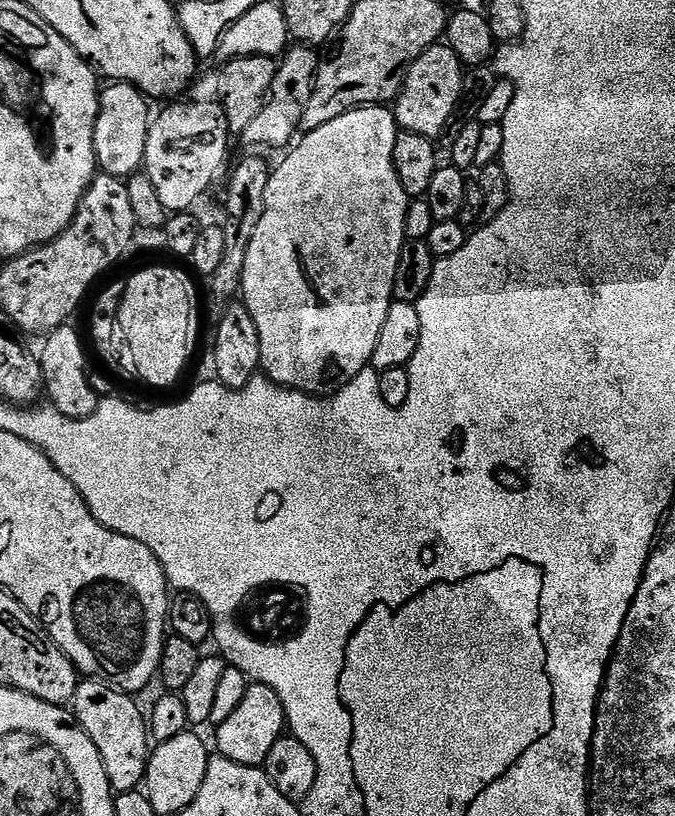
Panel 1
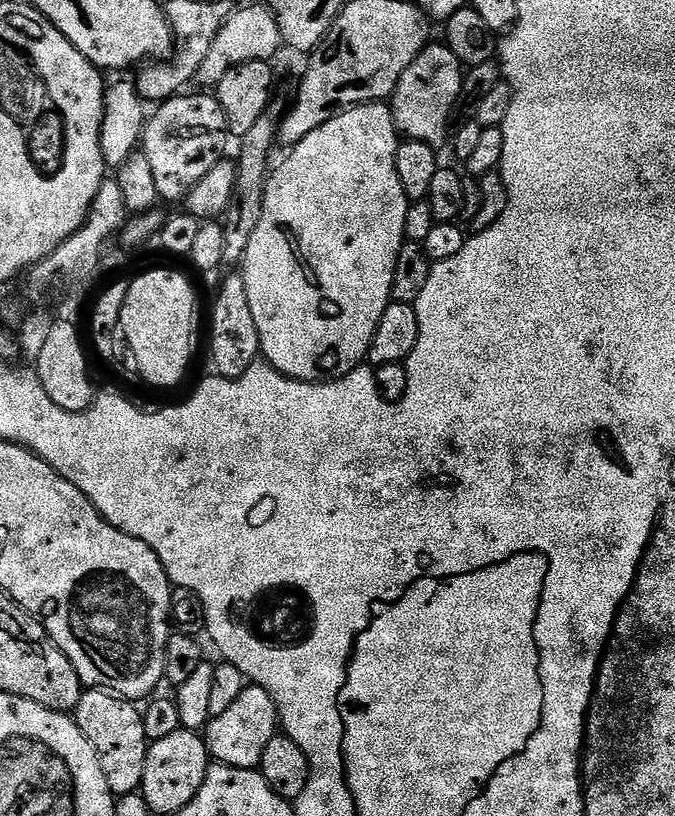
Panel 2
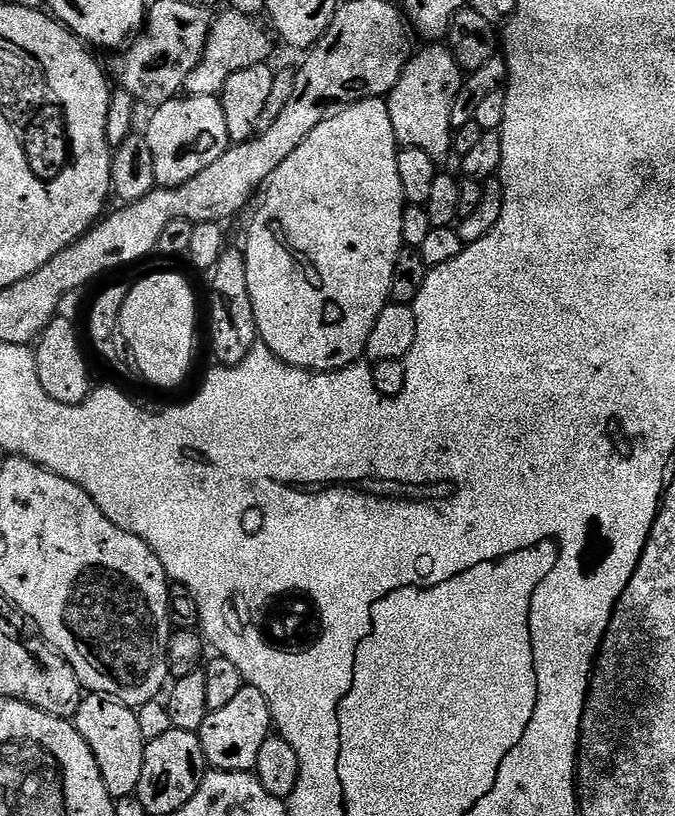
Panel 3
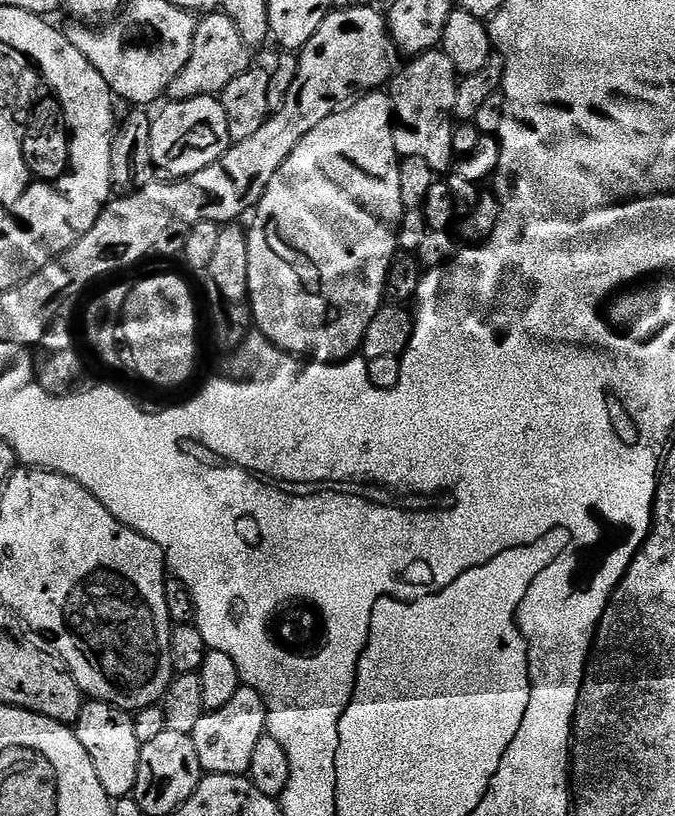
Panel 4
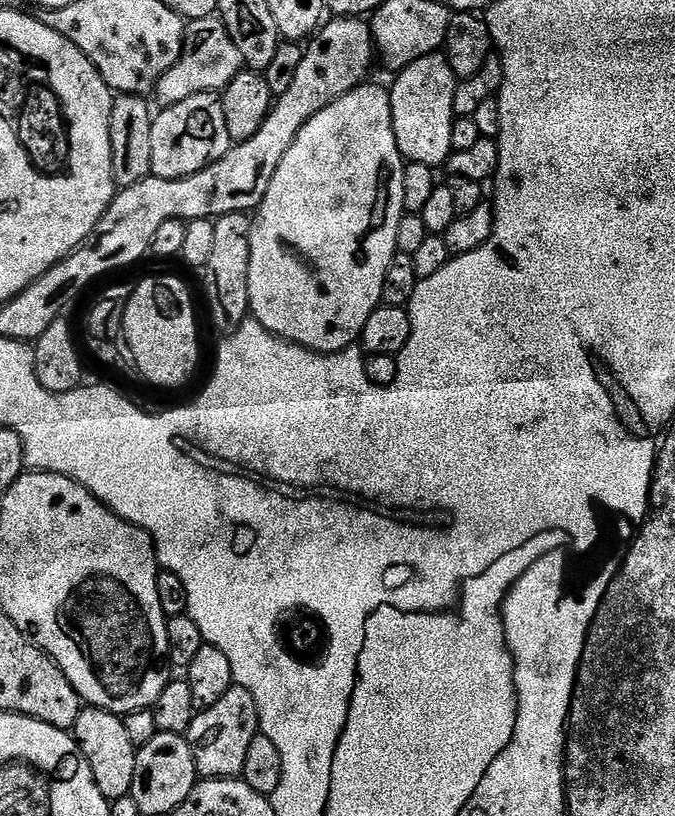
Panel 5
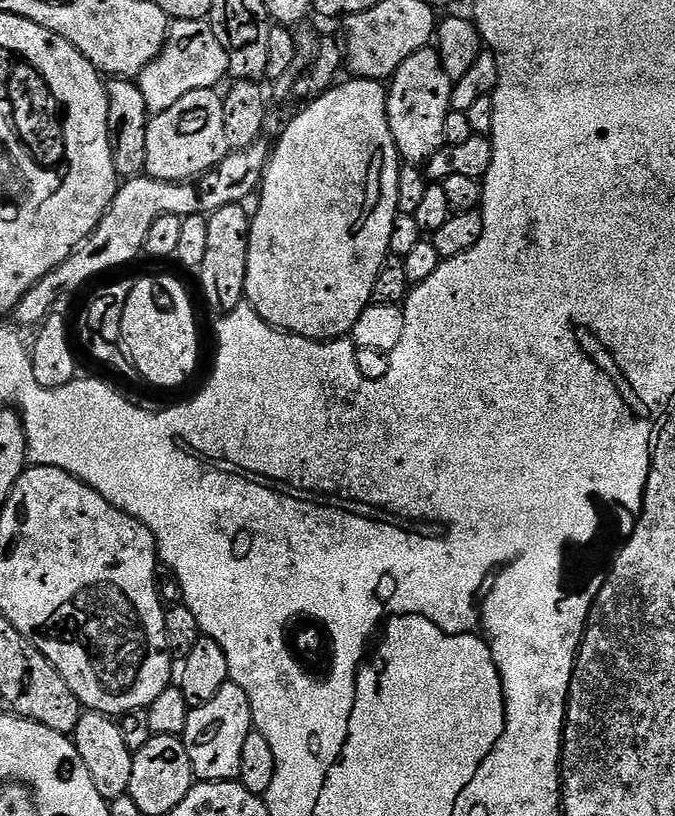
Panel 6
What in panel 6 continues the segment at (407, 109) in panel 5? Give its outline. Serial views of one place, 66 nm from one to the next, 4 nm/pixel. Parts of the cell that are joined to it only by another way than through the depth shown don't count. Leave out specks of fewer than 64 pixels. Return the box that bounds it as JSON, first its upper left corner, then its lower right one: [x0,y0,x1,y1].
[388,47,454,166]

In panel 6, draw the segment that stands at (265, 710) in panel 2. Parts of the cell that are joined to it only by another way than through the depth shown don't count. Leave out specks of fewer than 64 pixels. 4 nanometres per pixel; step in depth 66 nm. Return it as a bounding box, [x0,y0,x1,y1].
[182,684,252,782]

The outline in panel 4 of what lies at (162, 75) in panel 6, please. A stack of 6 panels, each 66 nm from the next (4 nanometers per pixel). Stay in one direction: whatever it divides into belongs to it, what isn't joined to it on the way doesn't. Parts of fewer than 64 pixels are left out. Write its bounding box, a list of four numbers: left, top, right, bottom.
[167,10,253,100]

